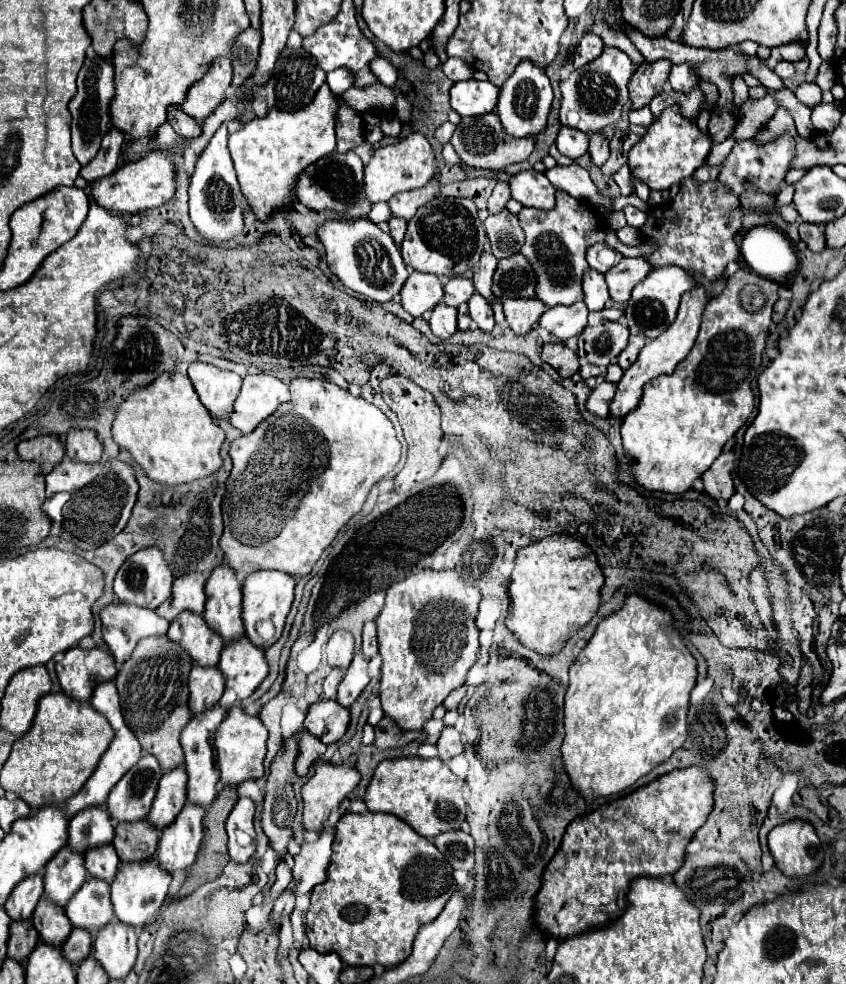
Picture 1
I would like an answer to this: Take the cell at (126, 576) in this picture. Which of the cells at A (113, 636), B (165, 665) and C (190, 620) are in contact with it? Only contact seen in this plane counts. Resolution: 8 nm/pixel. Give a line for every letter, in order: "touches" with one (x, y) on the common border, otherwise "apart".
A: touches (136, 605)
B: apart
C: apart

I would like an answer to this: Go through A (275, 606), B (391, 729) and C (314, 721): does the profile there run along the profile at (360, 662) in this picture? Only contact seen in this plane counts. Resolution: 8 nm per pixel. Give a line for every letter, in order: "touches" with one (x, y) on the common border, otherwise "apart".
A: apart
B: apart
C: touches (341, 704)

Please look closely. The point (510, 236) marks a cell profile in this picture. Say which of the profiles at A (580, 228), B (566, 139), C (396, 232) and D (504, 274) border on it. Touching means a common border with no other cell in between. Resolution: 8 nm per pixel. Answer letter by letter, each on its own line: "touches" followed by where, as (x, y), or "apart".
A: touches (523, 232)
B: apart
C: apart
D: touches (509, 256)

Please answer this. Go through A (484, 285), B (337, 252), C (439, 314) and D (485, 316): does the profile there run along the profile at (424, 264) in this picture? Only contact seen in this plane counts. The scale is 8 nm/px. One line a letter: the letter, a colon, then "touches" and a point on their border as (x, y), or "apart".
A: touches (478, 261)
B: touches (402, 258)
C: apart
D: apart

